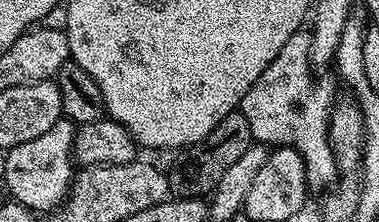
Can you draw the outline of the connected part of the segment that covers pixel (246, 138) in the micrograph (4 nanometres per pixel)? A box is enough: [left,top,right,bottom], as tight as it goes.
[168,110,255,197]

